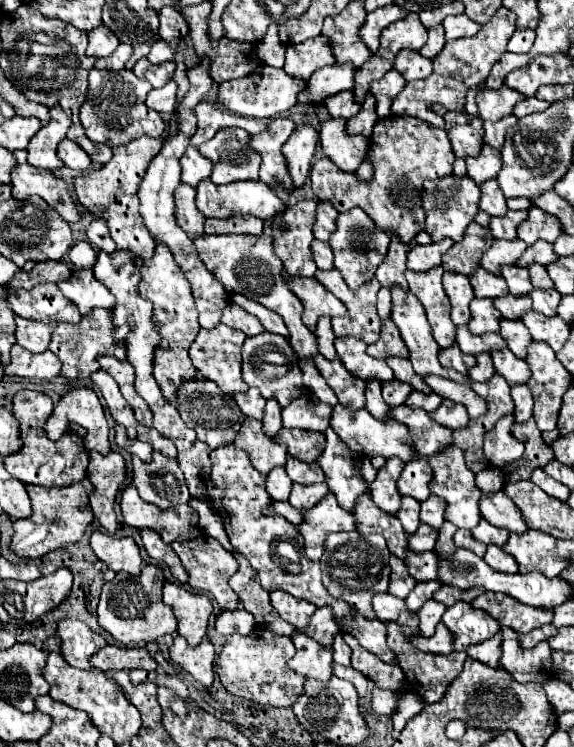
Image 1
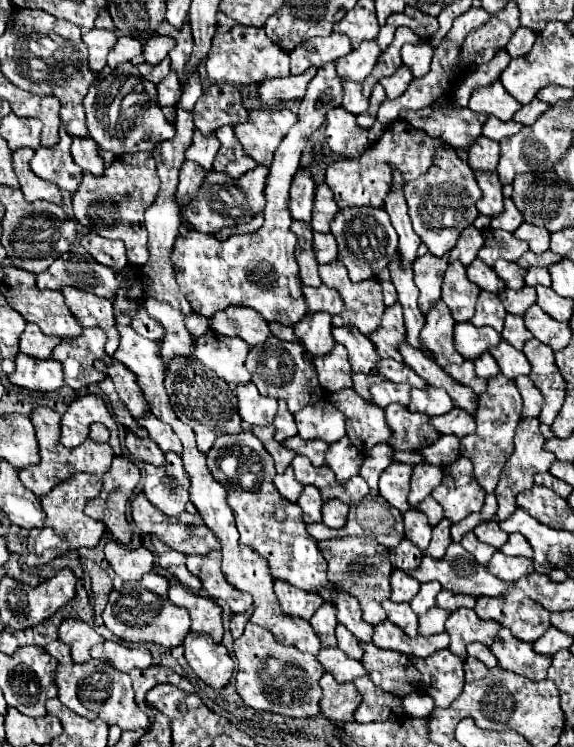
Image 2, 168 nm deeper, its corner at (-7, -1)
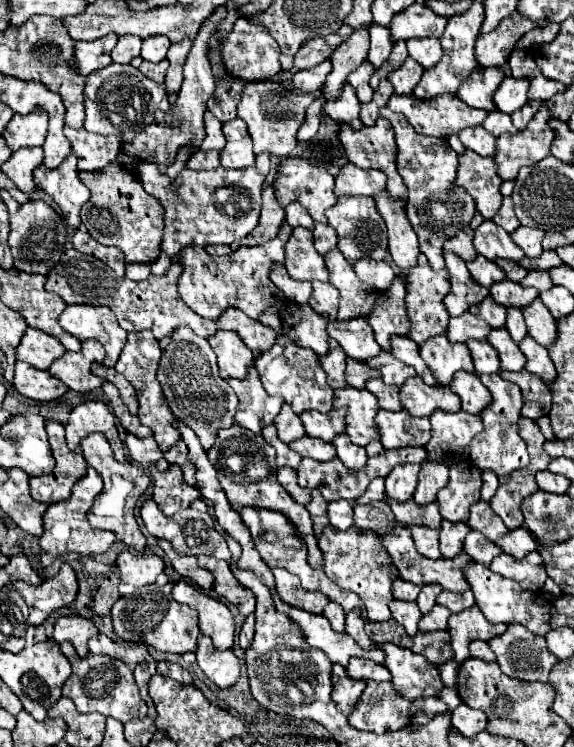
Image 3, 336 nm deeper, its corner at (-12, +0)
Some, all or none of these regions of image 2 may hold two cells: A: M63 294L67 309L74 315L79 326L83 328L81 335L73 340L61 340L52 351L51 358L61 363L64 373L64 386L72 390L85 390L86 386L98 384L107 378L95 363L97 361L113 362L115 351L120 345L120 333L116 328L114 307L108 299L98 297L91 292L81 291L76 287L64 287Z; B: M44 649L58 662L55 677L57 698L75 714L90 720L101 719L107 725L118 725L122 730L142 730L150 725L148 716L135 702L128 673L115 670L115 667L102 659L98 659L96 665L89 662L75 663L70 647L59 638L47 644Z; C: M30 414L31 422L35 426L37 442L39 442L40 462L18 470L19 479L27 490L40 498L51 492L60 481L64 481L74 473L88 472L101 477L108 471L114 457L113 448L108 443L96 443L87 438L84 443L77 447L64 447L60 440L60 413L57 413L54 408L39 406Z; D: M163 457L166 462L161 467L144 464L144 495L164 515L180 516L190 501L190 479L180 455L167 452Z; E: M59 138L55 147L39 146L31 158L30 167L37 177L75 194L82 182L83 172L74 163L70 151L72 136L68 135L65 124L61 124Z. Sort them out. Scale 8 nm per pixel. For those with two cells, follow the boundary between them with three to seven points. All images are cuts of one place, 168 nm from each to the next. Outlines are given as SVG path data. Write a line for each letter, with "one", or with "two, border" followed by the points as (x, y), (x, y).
A: two, border (83, 328), (97, 327), (105, 335), (104, 351), (113, 358)
B: one
C: one
D: one
E: one

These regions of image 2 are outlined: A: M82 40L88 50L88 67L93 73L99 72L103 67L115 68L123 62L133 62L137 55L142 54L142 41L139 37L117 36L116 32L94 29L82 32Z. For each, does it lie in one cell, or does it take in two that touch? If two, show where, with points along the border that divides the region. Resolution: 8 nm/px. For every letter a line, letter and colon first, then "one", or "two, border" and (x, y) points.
A: two, border (118, 36), (108, 51), (108, 65)

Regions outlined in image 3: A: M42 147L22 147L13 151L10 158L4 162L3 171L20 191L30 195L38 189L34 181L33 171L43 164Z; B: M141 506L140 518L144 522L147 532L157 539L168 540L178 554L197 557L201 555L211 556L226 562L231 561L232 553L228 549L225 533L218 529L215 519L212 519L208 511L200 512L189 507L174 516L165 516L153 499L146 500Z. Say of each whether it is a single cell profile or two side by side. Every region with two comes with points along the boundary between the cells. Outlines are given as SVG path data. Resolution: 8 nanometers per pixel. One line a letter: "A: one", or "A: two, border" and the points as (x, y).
A: one
B: one

